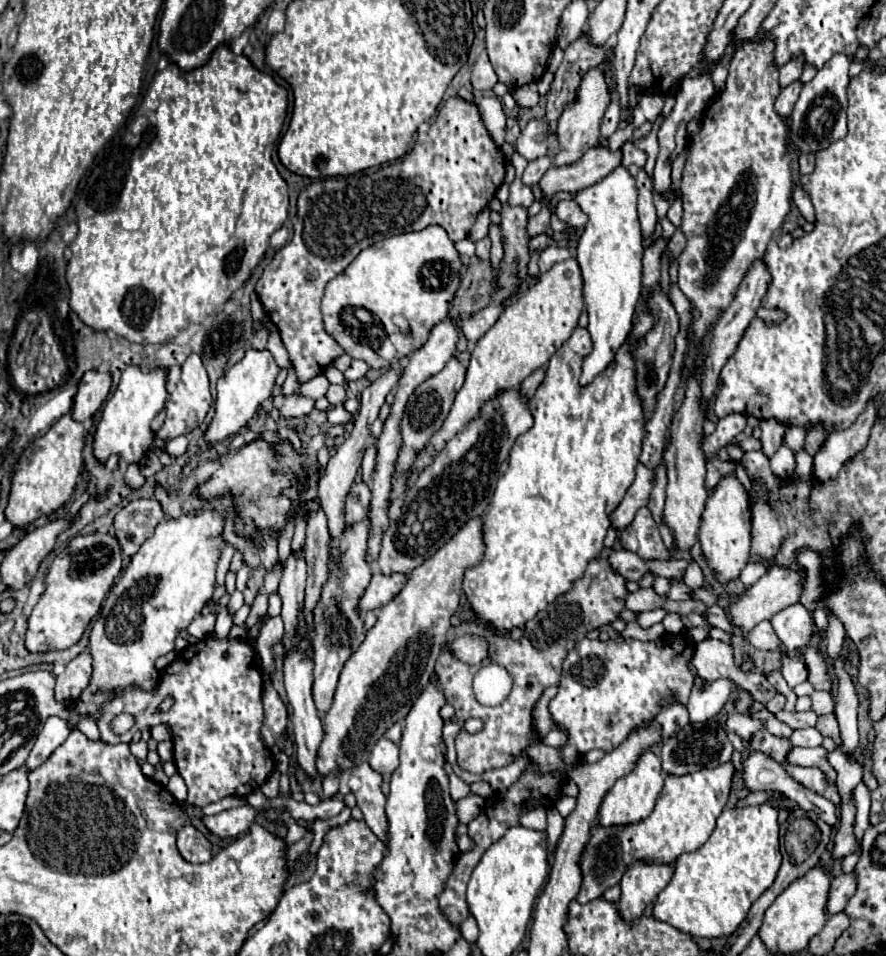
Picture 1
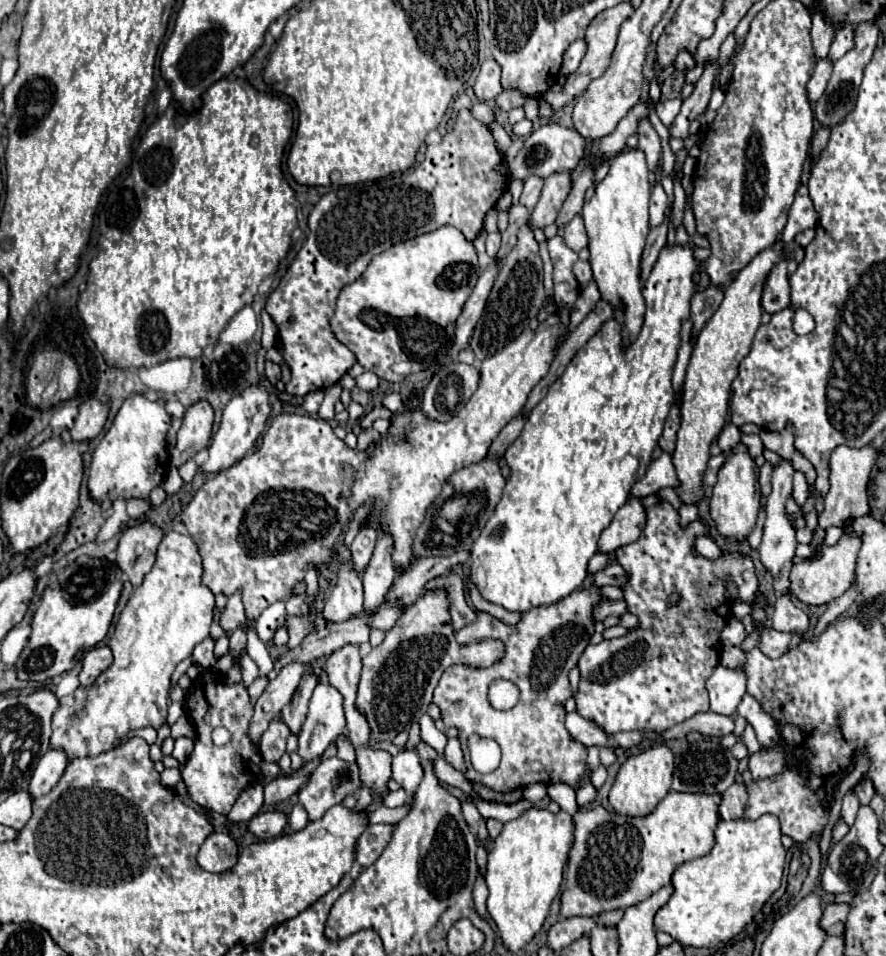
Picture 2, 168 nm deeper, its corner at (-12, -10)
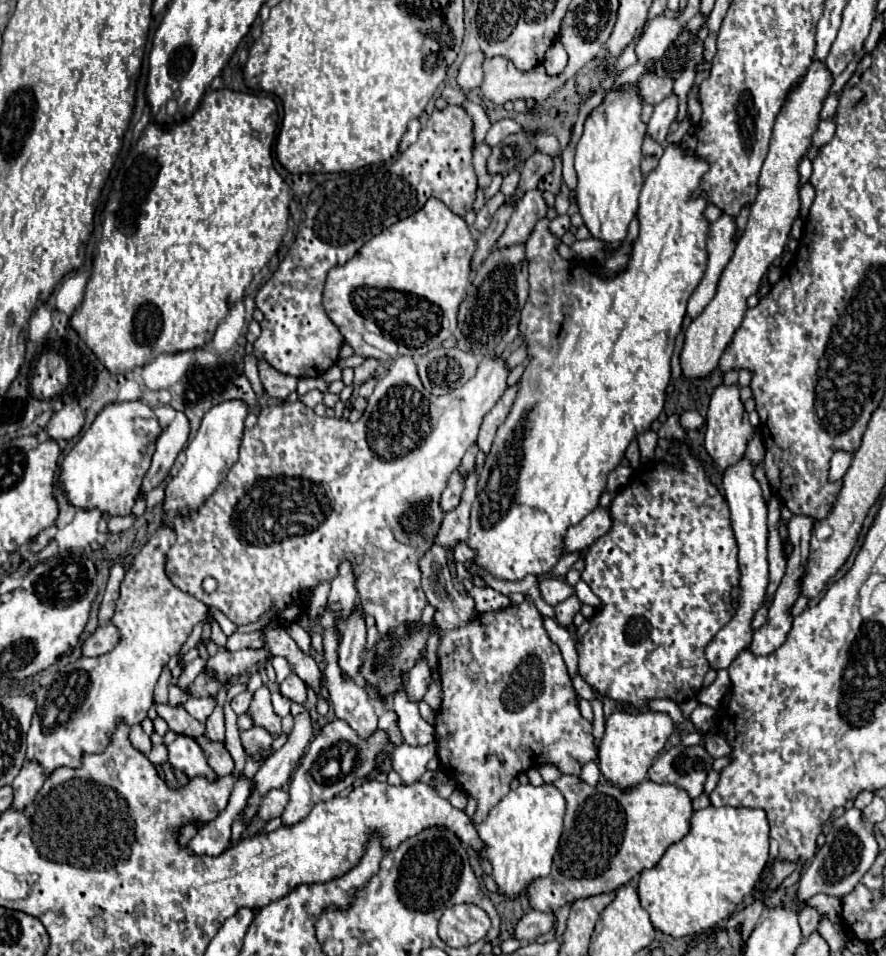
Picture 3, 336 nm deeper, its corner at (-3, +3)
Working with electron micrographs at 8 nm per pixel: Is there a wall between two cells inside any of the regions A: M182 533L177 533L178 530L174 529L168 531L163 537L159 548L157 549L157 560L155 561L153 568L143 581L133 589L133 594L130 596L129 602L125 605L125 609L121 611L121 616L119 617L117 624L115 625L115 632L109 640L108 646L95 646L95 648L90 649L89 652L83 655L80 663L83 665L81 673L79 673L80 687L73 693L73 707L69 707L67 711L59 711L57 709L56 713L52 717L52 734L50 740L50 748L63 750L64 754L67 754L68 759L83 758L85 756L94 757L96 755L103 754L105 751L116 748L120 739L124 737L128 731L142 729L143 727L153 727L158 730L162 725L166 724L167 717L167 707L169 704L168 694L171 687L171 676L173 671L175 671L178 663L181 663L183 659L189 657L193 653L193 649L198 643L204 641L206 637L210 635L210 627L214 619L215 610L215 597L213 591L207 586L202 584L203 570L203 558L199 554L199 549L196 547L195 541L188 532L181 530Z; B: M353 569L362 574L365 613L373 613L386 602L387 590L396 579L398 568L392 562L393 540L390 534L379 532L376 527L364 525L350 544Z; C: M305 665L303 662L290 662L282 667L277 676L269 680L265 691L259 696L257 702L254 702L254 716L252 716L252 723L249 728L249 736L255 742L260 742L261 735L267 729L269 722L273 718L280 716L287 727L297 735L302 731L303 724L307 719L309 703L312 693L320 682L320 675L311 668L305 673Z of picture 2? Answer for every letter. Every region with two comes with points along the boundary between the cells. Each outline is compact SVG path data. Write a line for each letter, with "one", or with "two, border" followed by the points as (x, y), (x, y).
A: two, border (108, 645), (113, 657), (109, 666), (89, 686), (80, 686)
B: two, border (380, 532), (377, 535), (369, 561), (362, 573)
C: two, border (304, 672), (296, 689), (290, 696), (290, 701), (279, 713), (280, 715)

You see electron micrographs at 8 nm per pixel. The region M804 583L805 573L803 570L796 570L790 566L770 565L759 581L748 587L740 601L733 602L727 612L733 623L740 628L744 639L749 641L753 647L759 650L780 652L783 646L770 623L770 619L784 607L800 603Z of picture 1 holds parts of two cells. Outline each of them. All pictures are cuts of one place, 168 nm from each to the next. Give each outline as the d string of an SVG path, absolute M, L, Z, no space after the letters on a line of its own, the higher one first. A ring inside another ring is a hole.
M770 565L767 572L759 578L754 585L742 595L739 602L733 602L727 612L735 625L744 633L752 629L760 621L770 620L777 611L800 603L801 594L804 589L805 573L803 570L796 570L790 566Z
M770 620L760 621L751 630L742 633L744 639L759 650L780 652L783 649L781 640L773 629Z

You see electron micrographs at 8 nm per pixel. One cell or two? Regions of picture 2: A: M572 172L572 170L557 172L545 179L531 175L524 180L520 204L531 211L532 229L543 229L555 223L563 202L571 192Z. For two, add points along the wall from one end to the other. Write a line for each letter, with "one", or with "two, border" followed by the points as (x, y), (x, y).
A: two, border (544, 179), (538, 201), (530, 210)

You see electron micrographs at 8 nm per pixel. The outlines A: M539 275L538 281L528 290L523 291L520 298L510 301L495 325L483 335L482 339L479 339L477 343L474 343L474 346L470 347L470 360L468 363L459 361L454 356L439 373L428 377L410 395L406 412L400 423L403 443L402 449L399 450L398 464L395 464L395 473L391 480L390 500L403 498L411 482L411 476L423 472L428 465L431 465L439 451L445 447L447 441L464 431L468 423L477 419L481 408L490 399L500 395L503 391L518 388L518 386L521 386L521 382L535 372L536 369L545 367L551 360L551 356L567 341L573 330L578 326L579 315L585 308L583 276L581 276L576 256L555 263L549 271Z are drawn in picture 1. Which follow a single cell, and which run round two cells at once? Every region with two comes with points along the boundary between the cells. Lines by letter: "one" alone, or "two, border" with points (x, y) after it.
A: two, border (467, 363), (464, 381), (442, 425), (415, 455), (407, 470), (405, 482), (408, 485)

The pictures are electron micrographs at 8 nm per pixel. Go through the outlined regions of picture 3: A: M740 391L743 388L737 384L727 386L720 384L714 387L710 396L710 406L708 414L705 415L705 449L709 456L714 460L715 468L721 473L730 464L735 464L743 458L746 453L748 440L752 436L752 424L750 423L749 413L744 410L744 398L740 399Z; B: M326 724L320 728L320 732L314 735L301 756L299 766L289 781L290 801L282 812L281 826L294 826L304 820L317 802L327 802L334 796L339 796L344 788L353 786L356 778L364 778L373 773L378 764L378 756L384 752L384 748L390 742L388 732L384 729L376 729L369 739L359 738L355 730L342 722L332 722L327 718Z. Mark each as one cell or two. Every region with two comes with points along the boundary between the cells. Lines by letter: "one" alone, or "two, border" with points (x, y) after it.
A: one
B: one

